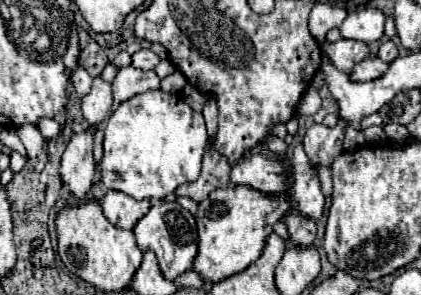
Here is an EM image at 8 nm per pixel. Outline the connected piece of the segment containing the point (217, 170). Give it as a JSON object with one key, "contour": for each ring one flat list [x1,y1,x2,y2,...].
{"contour":[[206,146,206,154,202,160,202,174,196,182,182,184,176,188,176,196,188,196,194,202,202,202,216,188,226,188,230,178,228,160,216,152,214,146]]}

